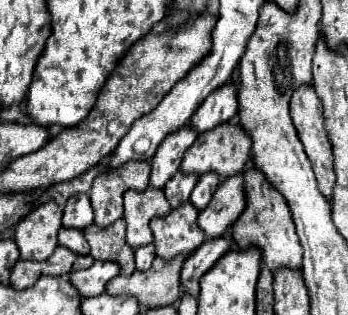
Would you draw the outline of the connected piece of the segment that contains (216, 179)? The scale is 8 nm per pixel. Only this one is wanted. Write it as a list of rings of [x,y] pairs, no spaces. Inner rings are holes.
[[[202,174],[198,184],[194,186],[192,194],[190,194],[190,200],[192,204],[198,208],[198,210],[204,210],[216,190],[216,186],[220,184],[220,176],[218,174]]]

